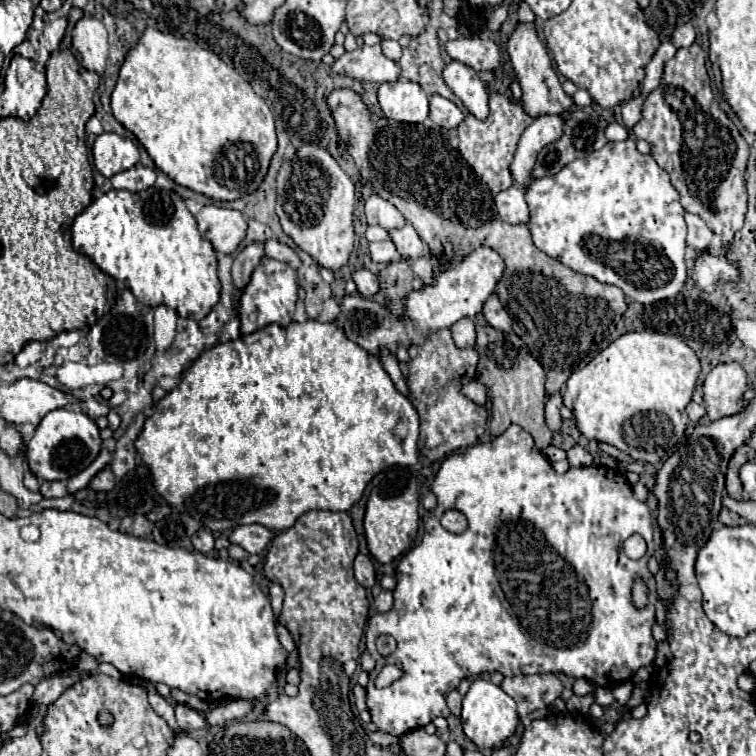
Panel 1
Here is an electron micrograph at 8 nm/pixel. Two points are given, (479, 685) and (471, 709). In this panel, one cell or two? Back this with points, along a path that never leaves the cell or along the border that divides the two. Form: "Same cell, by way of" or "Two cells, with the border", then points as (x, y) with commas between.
Same cell, by way of (469, 708)

